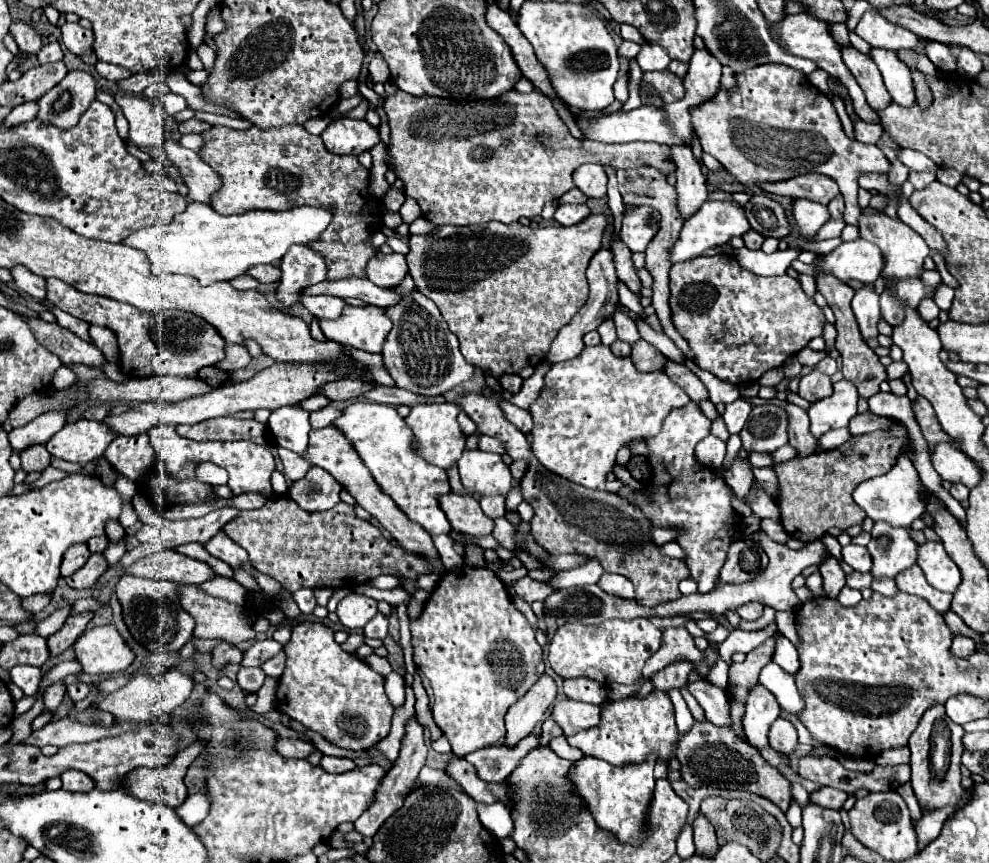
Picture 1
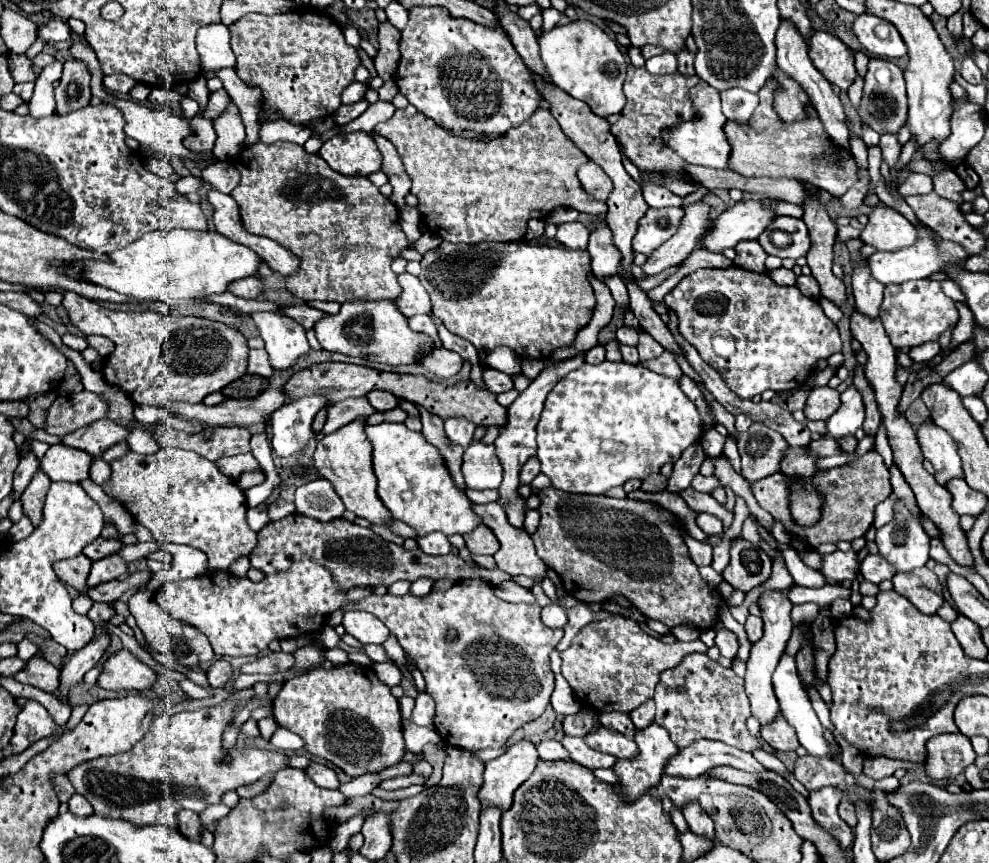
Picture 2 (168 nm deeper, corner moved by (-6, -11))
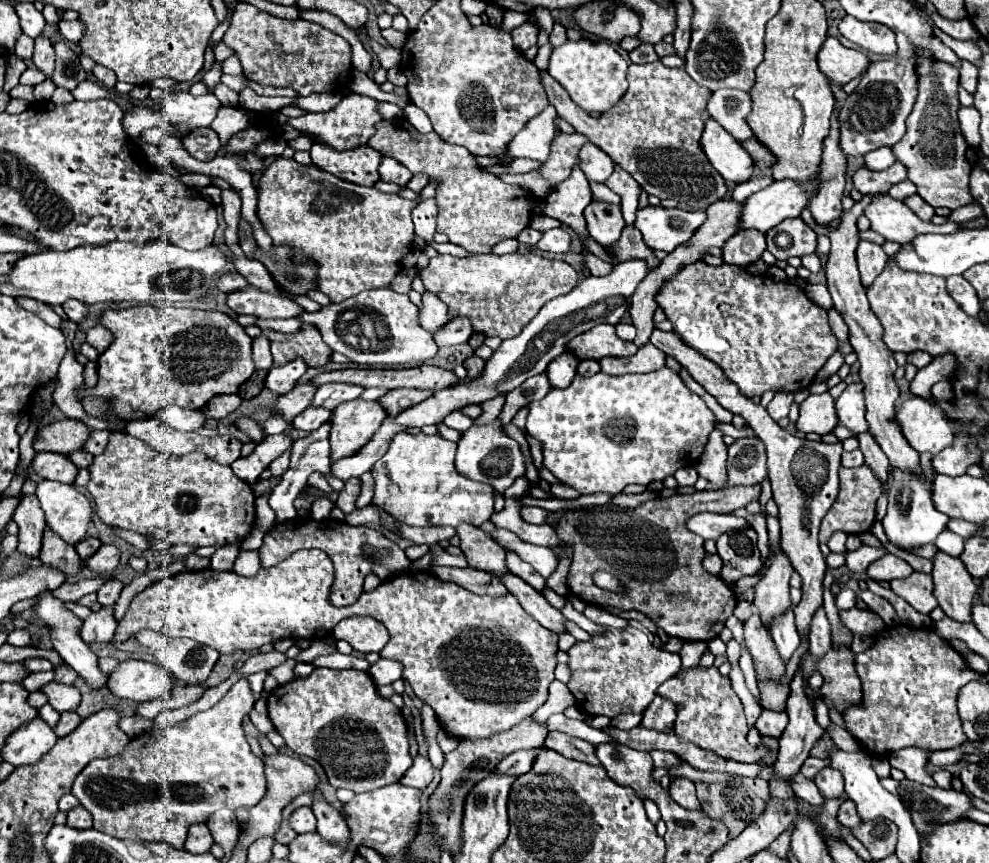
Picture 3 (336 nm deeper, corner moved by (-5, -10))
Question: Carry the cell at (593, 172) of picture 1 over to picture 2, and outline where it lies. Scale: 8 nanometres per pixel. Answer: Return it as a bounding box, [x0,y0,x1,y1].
[577,160,613,200]

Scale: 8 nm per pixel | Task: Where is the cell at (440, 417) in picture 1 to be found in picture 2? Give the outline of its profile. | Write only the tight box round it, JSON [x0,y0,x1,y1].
[445,418,475,448]

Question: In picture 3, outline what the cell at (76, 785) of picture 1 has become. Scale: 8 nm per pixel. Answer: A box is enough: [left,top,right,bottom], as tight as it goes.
[66,805,92,829]

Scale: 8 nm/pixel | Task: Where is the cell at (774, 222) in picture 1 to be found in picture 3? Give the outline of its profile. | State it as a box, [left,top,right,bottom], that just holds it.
[766,217,816,259]

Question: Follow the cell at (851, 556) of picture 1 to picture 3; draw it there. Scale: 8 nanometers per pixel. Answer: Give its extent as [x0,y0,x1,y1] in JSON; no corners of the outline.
[866,553,914,581]

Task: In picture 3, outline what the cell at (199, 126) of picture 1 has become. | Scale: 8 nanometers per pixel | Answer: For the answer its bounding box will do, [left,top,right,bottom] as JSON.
[182,127,220,161]

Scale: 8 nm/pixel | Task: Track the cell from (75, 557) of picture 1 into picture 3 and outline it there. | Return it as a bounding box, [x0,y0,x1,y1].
[40,529,82,577]

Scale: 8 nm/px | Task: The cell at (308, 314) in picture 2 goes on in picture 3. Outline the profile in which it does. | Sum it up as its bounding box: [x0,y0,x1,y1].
[228,285,304,319]

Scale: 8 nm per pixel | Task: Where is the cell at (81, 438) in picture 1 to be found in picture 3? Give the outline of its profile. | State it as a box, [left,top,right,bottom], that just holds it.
[34,453,78,483]

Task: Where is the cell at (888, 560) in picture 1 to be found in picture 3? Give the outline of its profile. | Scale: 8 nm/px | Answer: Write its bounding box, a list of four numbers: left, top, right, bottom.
[882,455,950,553]

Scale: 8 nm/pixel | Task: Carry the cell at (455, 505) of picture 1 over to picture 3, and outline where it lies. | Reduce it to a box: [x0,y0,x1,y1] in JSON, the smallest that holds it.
[456,523,508,575]

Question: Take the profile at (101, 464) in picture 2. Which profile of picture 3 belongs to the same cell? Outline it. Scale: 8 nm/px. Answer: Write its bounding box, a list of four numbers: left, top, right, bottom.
[68,451,94,469]

